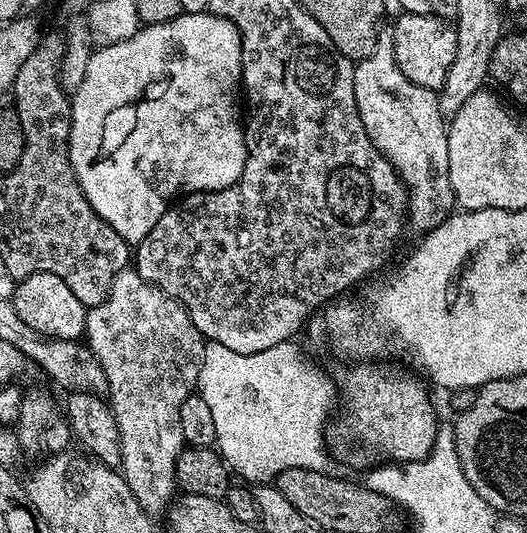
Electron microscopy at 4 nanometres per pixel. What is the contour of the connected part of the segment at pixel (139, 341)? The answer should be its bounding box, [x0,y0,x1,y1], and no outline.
[84,268,206,516]

